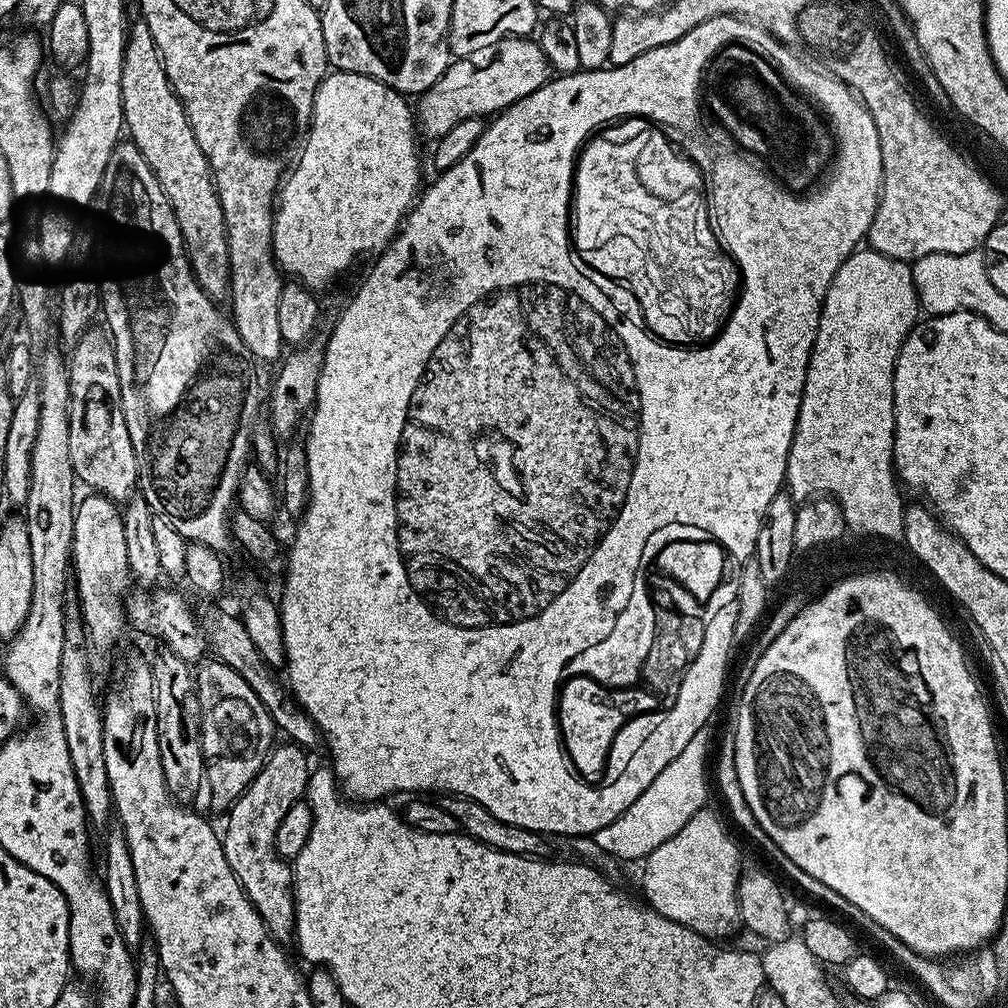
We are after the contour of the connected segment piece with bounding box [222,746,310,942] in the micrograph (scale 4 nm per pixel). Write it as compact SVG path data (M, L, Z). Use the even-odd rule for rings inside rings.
M287 746L288 748L273 747L268 753L268 761L262 766L262 770L250 782L246 791L238 797L227 809L228 825L222 828L222 839L224 841L224 853L226 862L230 862L230 870L238 878L244 893L250 898L254 910L266 922L268 932L281 942L291 941L296 934L296 890L294 887L294 868L289 861L283 860L276 849L276 835L278 834L278 825L282 818L286 818L286 813L290 811L290 806L301 803L305 799L308 791L308 778L310 767L305 749L299 746Z

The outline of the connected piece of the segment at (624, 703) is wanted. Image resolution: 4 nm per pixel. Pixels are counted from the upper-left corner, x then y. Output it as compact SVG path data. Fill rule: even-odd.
M574 676L570 680L563 681L558 693L558 723L562 737L562 747L572 765L576 769L579 779L584 782L599 782L606 774L610 774L612 758L610 750L616 746L618 736L627 728L633 727L637 720L645 719L648 713L655 713L657 697L651 691L639 692L636 686L609 687L591 680L588 676Z

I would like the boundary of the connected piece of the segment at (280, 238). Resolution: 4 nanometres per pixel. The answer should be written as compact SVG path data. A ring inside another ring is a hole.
M332 70L324 77L324 81L320 83L320 88L316 91L314 98L312 124L308 128L308 138L304 142L304 147L299 153L294 167L281 183L274 205L272 254L276 257L276 263L285 277L298 278L299 283L309 290L321 290L320 288L326 287L327 284L334 283L336 276L342 275L355 260L360 260L363 256L375 258L388 249L388 245L400 231L400 225L404 217L408 215L409 208L416 203L418 193L422 188L422 183L420 184L420 148L416 145L418 125L413 105L411 103L408 105L404 100L407 99L401 93L395 92L393 88L386 86L381 80L376 80L373 76Z

